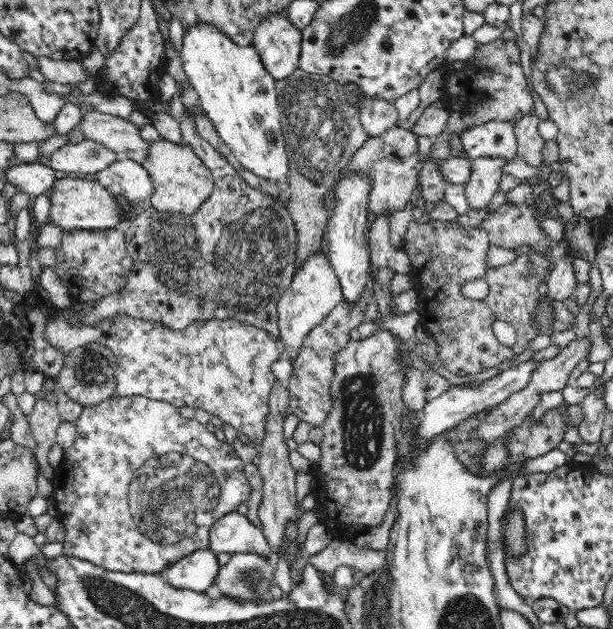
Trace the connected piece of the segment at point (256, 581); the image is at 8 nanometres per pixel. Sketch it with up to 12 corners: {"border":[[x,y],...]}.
{"border":[[235,551],[213,585],[221,596],[272,598],[275,558]]}

